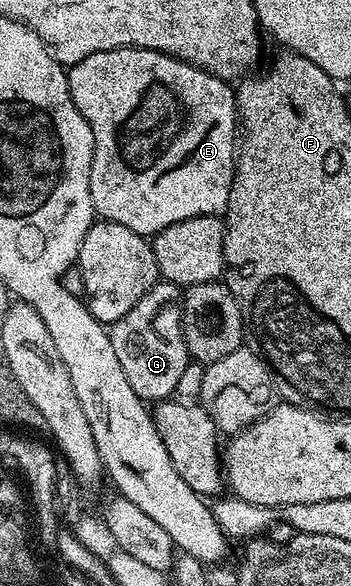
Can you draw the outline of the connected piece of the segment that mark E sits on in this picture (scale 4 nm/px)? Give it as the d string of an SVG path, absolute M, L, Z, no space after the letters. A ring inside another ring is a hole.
M123 47L90 53L67 68L70 97L92 126L94 153L90 173L92 210L109 224L151 237L190 217L223 216L228 210L230 185L236 172L238 116L233 84L173 55Z

